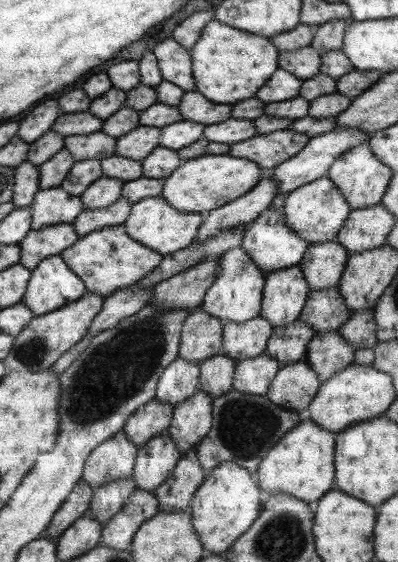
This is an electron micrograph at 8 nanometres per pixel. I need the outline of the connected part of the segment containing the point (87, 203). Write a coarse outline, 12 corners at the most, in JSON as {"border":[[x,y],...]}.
{"border":[[102,176],[79,195],[83,209],[102,209],[121,197],[123,182]]}

